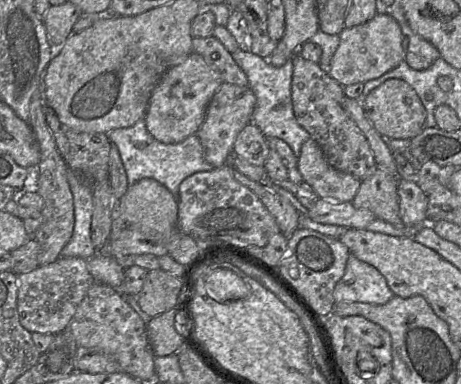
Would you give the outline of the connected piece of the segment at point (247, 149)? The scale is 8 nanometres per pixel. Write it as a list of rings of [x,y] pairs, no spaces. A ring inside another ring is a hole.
[[[249,123],[239,132],[232,150],[232,155],[240,156],[256,166],[264,166],[268,153],[266,136],[253,123]]]

